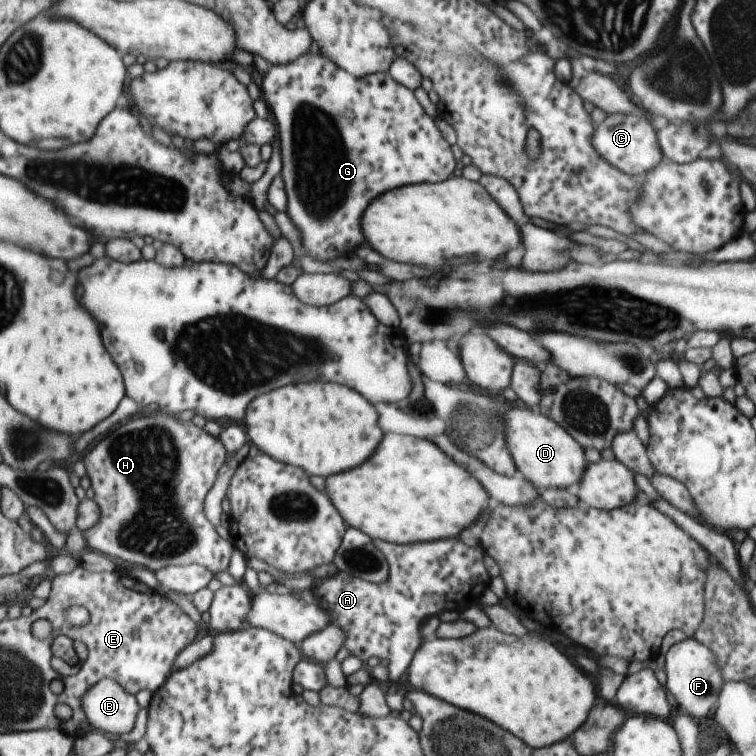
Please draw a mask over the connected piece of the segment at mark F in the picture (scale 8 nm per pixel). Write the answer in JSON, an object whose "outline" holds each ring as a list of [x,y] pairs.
{"outline":[[[686,637],[672,644],[663,658],[666,690],[675,698],[678,708],[682,708],[695,720],[704,721],[709,709],[716,706],[720,690],[724,686],[724,676],[717,667],[717,656],[695,638]]]}

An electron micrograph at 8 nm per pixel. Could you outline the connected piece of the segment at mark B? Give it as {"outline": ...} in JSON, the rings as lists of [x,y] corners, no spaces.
{"outline":[[[104,678],[83,698],[83,708],[97,731],[125,734],[135,728],[139,714],[137,696],[117,680]]]}

